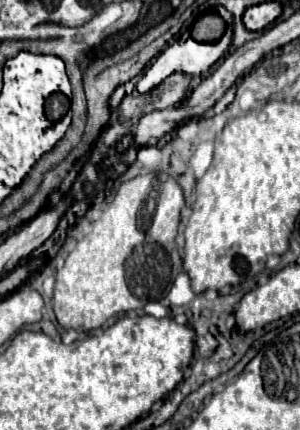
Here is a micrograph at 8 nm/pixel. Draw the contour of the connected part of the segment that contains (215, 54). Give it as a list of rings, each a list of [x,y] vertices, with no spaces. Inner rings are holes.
[[[184,32],[174,44],[158,54],[158,58],[146,70],[146,76],[152,76],[156,82],[164,80],[172,72],[200,76],[212,64],[216,64],[226,50],[228,46],[224,46],[224,38],[220,42],[196,42],[188,32]]]

